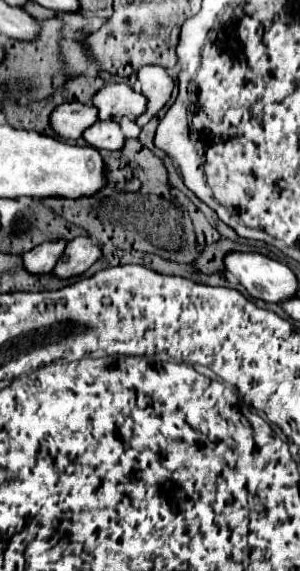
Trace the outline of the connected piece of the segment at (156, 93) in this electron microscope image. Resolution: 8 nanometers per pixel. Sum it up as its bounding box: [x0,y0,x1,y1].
[136,65,174,127]

